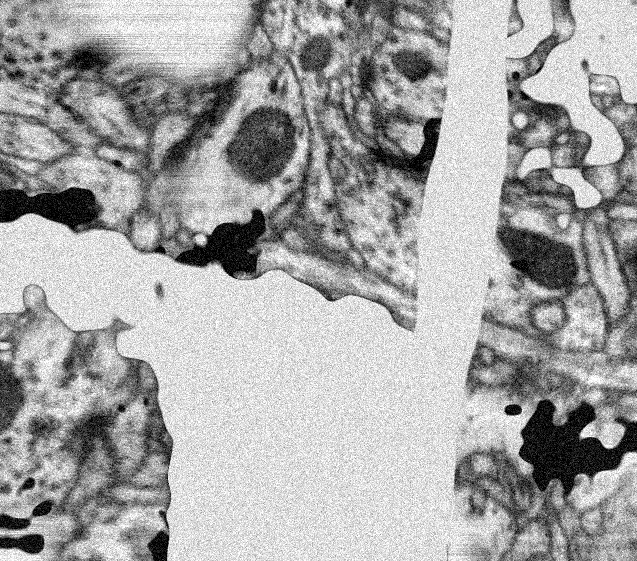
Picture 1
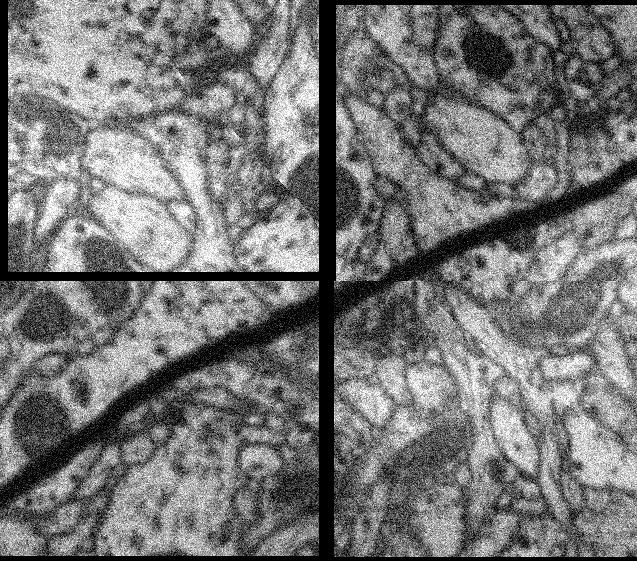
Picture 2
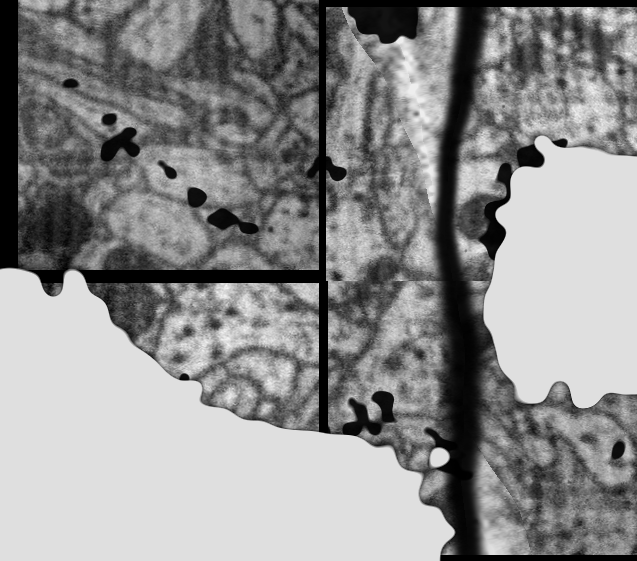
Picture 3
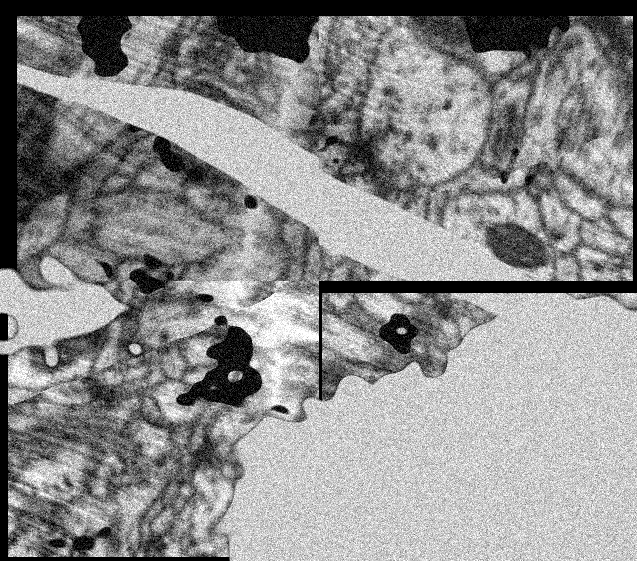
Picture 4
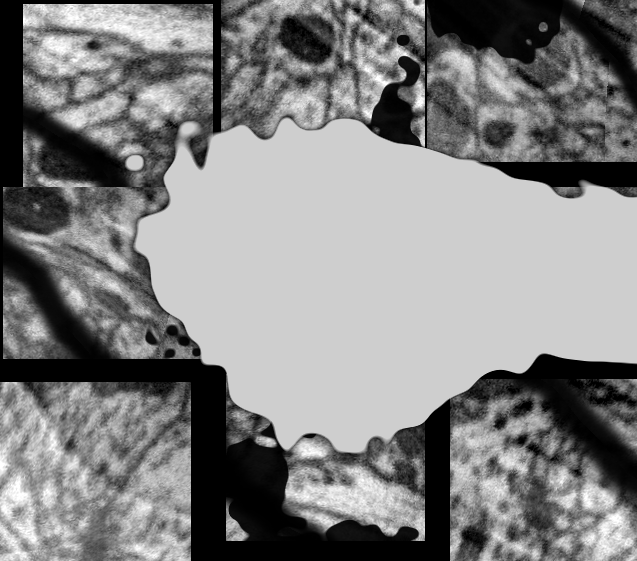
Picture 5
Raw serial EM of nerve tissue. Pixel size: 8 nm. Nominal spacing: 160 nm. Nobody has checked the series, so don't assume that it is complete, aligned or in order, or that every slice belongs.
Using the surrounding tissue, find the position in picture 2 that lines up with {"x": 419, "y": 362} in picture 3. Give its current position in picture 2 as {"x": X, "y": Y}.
{"x": 372, "y": 310}

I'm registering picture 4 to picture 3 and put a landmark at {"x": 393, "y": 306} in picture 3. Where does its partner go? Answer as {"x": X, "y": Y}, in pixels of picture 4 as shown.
{"x": 342, "y": 302}

